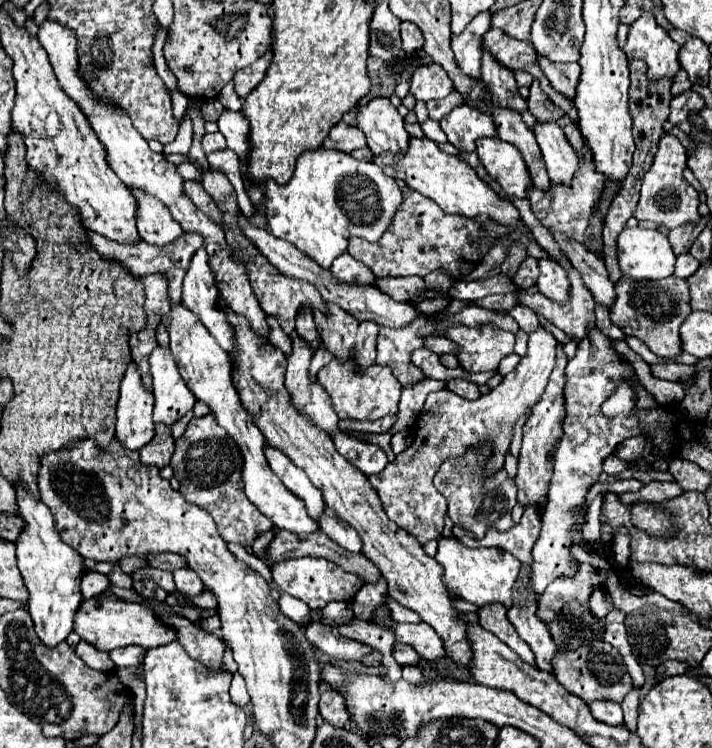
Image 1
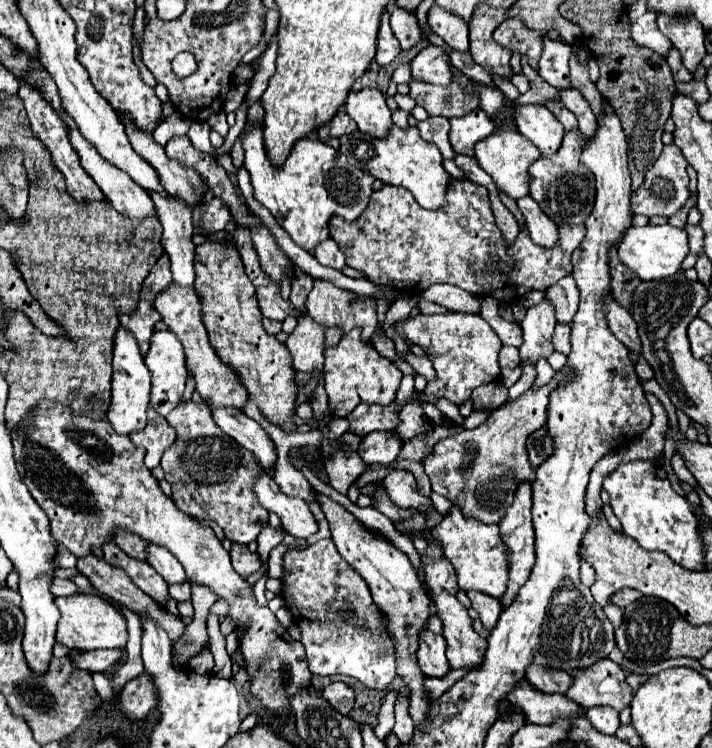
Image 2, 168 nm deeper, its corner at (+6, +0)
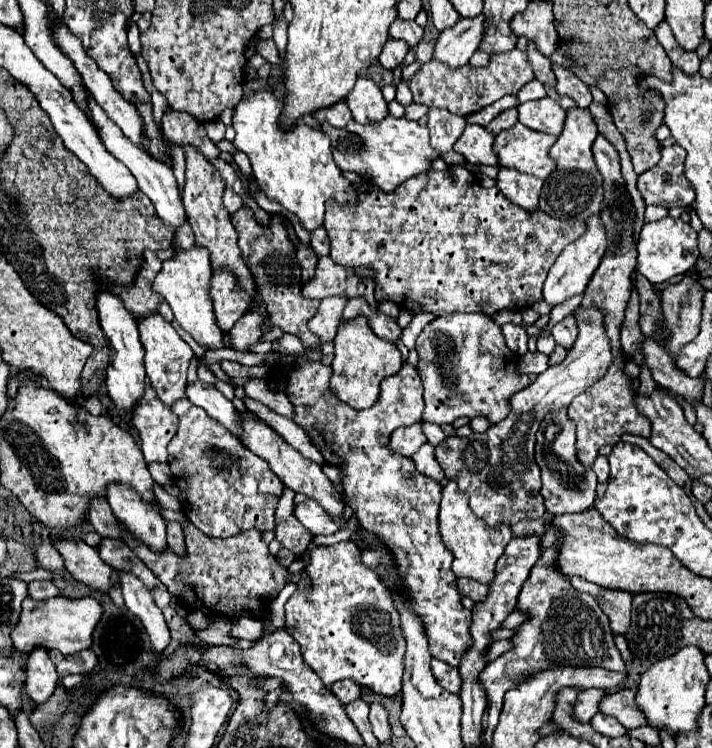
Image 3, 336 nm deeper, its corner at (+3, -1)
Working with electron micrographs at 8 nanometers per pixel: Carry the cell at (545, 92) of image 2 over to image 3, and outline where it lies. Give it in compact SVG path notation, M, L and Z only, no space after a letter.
M529 41L529 45L527 45L527 55L529 55L529 63L531 63L533 71L535 71L535 79L541 81L541 83L555 85L555 77L553 77L555 73L553 73L553 69L551 69L549 57L541 55L541 53L537 51L537 47L535 47L535 43L531 43L531 41Z

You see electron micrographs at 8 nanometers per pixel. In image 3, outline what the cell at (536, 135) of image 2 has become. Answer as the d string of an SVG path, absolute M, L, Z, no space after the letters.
M551 97L527 101L519 105L517 111L519 111L519 121L535 131L551 133L555 137L559 137L559 133L563 131L565 111L557 101L551 101Z

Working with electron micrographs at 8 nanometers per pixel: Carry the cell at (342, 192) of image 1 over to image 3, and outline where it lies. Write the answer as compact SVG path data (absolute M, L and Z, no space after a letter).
M253 91L249 97L243 97L233 111L233 129L237 131L233 143L249 157L255 181L267 197L295 213L303 227L313 231L323 225L327 199L335 197L341 205L347 205L349 201L357 201L357 193L351 181L347 181L335 165L329 137L321 129L309 127L301 121L297 121L291 129L283 129L279 125L281 113L283 103L273 91Z

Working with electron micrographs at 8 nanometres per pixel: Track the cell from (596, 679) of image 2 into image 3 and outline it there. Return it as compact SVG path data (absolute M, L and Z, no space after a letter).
M623 689L605 695L599 705L599 711L615 717L619 723L625 725L625 729L645 727L647 721L643 721L643 713L639 713L639 707L635 705L635 693L637 693L635 689Z

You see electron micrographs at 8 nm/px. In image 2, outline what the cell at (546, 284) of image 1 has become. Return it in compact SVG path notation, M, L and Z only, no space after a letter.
M564 276L560 282L546 288L544 296L554 306L556 320L570 324L578 308L578 292L572 276Z

